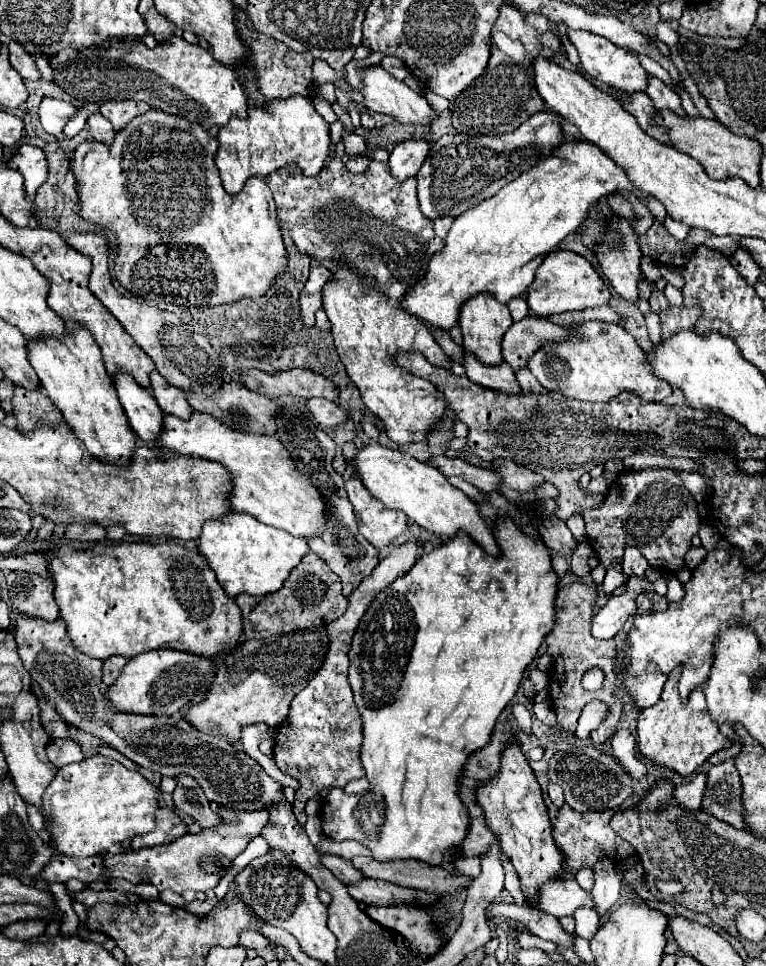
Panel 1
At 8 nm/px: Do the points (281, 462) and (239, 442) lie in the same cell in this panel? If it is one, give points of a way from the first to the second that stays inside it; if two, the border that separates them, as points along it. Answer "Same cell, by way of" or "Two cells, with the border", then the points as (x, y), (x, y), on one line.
Same cell, by way of (273, 456)

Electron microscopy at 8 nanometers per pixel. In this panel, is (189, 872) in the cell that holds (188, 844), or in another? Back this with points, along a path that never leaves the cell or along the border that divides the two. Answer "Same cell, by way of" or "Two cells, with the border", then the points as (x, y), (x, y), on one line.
Same cell, by way of (190, 858)

